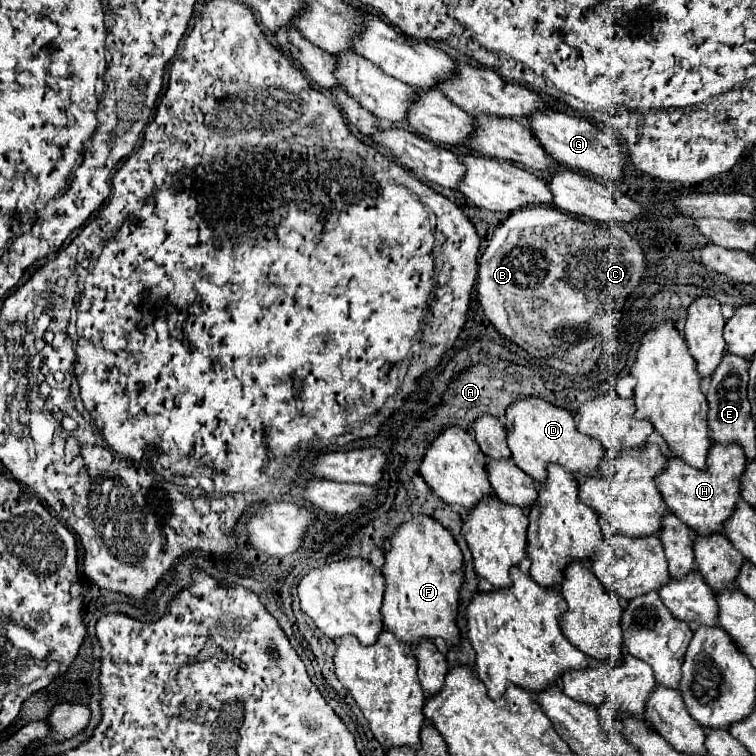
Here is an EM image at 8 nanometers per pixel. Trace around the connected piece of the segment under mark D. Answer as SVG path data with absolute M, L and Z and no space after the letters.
M521 396L517 402L513 402L505 414L505 430L513 462L533 480L541 482L545 478L545 466L549 462L561 464L575 476L599 472L599 464L605 454L601 442L589 438L587 434L581 434L571 412L559 410L539 396Z

